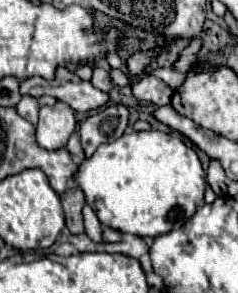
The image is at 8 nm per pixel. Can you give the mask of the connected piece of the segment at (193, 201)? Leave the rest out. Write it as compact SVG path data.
M154 129L132 133L128 131L120 139L100 145L90 159L84 159L78 165L74 181L84 191L86 203L94 209L102 225L138 237L158 237L182 227L182 223L186 223L186 219L190 219L194 211L204 203L206 187L204 169L196 151L192 147L186 147L180 137L172 137Z

